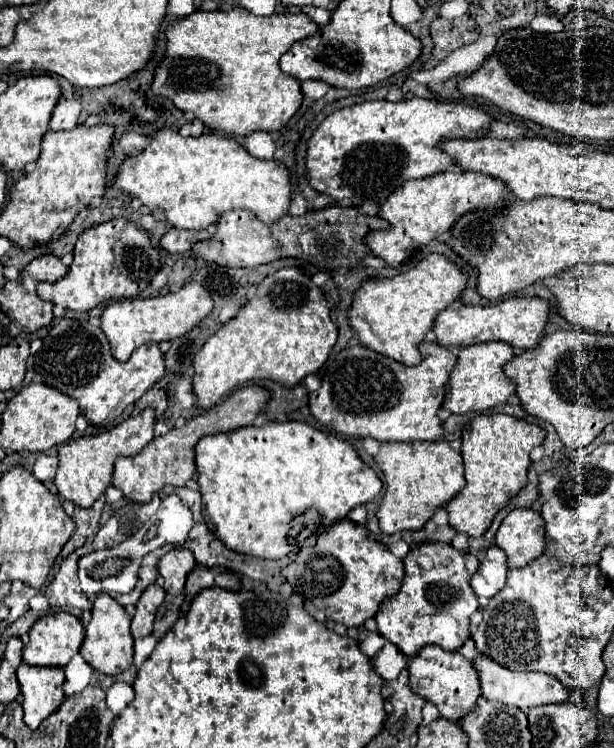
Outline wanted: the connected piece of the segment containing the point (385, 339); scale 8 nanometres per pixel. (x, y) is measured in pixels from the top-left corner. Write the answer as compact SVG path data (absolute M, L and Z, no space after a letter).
M430 254L426 256L420 264L416 264L414 268L410 268L408 272L402 272L394 278L386 278L386 280L370 280L364 282L356 294L354 294L354 304L350 310L350 326L358 332L358 340L360 344L386 354L406 366L414 366L422 362L420 356L420 342L424 342L426 334L432 330L436 316L446 310L450 304L454 304L456 300L460 300L462 292L466 290L468 284L468 274L464 274L456 264L452 264L448 258L440 256L440 254Z

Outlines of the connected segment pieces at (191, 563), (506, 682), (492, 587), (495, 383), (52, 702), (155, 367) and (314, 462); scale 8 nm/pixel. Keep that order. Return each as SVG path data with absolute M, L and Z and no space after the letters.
M174 548L158 562L160 576L164 578L164 590L170 596L178 596L184 590L186 576L196 566L194 554L186 548Z
M486 656L476 658L474 666L480 672L482 694L488 700L504 702L504 704L516 706L524 712L528 712L534 706L560 704L560 702L570 702L572 700L572 692L562 682L558 682L554 676L548 676L548 674L542 674L542 672L512 672L512 670L506 670L504 666L498 666L494 660L490 660Z
M490 546L480 562L480 568L472 576L476 596L492 598L496 592L500 592L506 584L506 572L506 554L498 546Z
M484 342L460 348L458 362L450 374L444 408L452 414L468 414L468 412L484 412L488 408L506 404L508 398L516 392L510 378L504 374L504 364L514 358L514 350L506 342Z
M22 664L16 674L24 694L24 722L28 728L36 730L64 700L64 668Z
M62 318L50 326L42 350L34 356L34 368L48 386L78 400L80 412L90 424L104 426L114 422L128 404L134 404L166 374L164 354L156 342L140 346L126 362L118 362L98 324L70 318Z
M294 420L266 422L262 426L244 426L234 432L204 436L196 444L196 466L200 474L202 514L210 530L226 548L258 558L284 558L300 548L314 548L316 538L326 526L346 518L354 506L370 502L382 490L378 474L346 440Z

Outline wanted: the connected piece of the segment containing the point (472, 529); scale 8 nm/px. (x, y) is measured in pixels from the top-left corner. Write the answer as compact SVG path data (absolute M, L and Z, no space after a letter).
M480 414L462 430L462 458L466 486L446 504L450 526L468 536L482 536L498 510L502 510L526 484L530 450L542 444L546 432L526 420L508 414Z

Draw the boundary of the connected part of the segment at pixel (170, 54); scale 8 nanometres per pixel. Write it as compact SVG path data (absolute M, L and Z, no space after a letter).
M240 6L230 12L196 10L188 18L182 18L168 26L166 58L156 68L152 92L170 98L176 108L180 108L182 112L190 112L210 130L234 136L248 136L258 130L278 132L298 112L304 98L300 90L300 80L290 78L280 70L280 58L296 40L304 40L308 36L314 36L316 32L318 24L302 12L256 16Z

